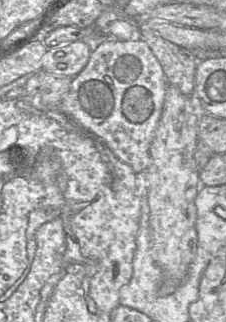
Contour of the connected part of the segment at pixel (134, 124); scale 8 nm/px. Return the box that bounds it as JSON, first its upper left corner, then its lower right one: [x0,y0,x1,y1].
[58,39,166,174]

